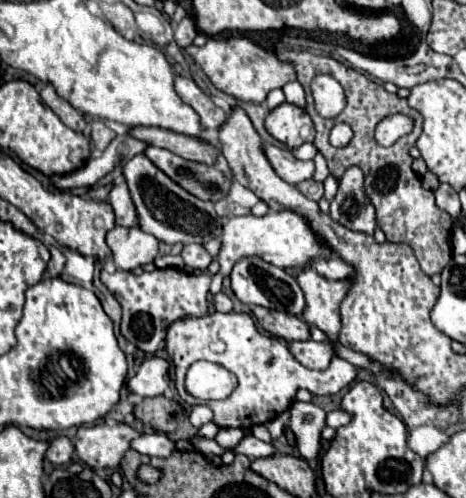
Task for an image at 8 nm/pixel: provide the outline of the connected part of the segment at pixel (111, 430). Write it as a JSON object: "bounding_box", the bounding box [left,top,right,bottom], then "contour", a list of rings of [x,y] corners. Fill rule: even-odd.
{"bounding_box":[73,424,141,468],"contour":[[[95,424],[79,426],[73,444],[77,456],[91,468],[115,468],[119,466],[123,454],[129,450],[131,440],[139,438],[141,432],[129,424]]]}

